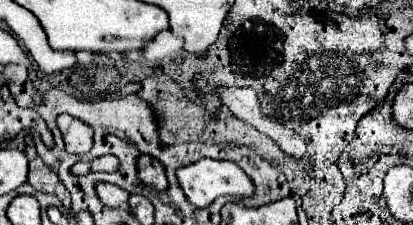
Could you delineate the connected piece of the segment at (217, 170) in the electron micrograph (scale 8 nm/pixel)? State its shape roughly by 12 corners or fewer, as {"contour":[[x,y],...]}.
{"contour":[[228,160],[178,168],[188,202],[208,208],[226,194],[248,198],[252,180]]}

